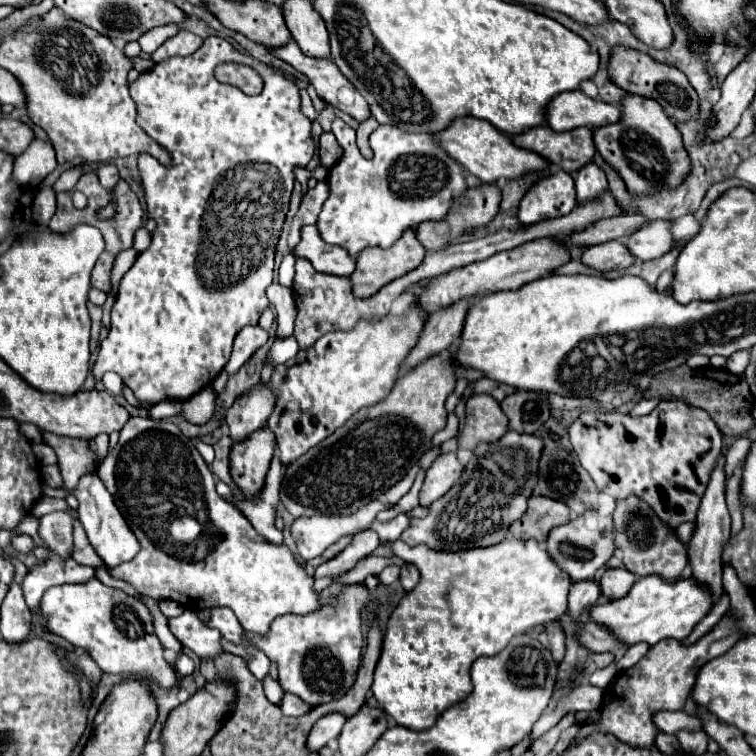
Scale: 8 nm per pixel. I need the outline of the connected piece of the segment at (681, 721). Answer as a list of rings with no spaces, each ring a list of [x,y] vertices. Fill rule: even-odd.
[[[655,712],[653,714],[653,722],[659,730],[663,732],[669,732],[669,734],[675,734],[679,730],[701,730],[701,720],[697,716],[687,716],[685,712]]]

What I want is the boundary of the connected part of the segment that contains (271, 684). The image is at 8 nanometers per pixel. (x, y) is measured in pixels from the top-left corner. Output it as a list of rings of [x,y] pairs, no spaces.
[[[267,676],[263,684],[265,684],[265,696],[267,696],[273,704],[279,704],[281,698],[283,698],[283,694],[285,694],[285,690],[283,690],[271,676]]]

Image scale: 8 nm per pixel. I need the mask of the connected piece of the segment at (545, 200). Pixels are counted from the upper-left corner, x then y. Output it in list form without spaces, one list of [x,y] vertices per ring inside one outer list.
[[[557,170],[537,180],[521,198],[519,222],[523,226],[569,214],[577,206],[573,178],[565,170]]]

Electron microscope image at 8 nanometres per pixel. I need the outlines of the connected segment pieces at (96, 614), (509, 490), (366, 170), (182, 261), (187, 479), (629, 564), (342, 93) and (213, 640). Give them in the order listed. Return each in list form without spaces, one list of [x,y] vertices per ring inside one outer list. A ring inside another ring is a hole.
[[[91,578],[83,584],[51,586],[51,590],[43,594],[41,608],[49,622],[49,630],[73,646],[83,648],[103,672],[141,674],[161,688],[173,688],[177,684],[179,676],[163,658],[163,646],[153,630],[149,610],[125,592]]]
[[[509,430],[503,438],[499,438],[499,442],[477,446],[473,450],[473,458],[465,466],[455,486],[429,506],[429,514],[425,518],[411,518],[409,528],[401,534],[401,540],[407,542],[409,546],[425,544],[431,550],[443,550],[443,552],[487,548],[499,544],[501,540],[505,540],[509,524],[519,520],[527,510],[527,498],[533,494],[537,486],[537,468],[539,468],[541,450],[543,450],[541,438],[529,434],[515,434],[515,430]]]
[[[335,118],[331,124],[331,132],[343,146],[343,156],[329,172],[327,181],[330,194],[319,214],[317,230],[327,244],[343,246],[351,256],[357,256],[363,248],[369,246],[389,248],[407,228],[415,228],[425,220],[443,220],[453,200],[459,198],[467,188],[465,178],[461,176],[463,166],[447,156],[433,142],[431,134],[407,134],[397,126],[379,126],[369,138],[369,146],[373,148],[375,156],[373,160],[365,160],[355,144],[355,130],[351,126],[347,126],[341,118]]]
[[[209,36],[203,42],[203,46],[191,56],[167,58],[167,60],[155,64],[151,70],[143,72],[131,84],[129,92],[131,92],[131,98],[137,104],[137,124],[159,146],[163,146],[167,152],[171,152],[171,166],[159,164],[159,160],[155,160],[149,154],[139,156],[139,172],[141,172],[141,178],[143,178],[147,212],[149,212],[149,218],[153,218],[157,222],[157,228],[153,232],[149,248],[139,252],[135,264],[121,278],[117,300],[115,300],[111,311],[111,328],[109,328],[107,338],[99,346],[99,356],[97,356],[97,362],[93,366],[93,374],[95,374],[95,380],[101,380],[105,372],[109,372],[109,370],[117,372],[123,378],[123,382],[133,390],[139,404],[143,404],[143,406],[151,404],[153,406],[153,404],[159,404],[159,386],[191,386],[191,380],[213,380],[229,360],[235,334],[247,324],[257,324],[261,312],[269,306],[269,300],[265,296],[265,288],[273,282],[273,256],[275,256],[275,246],[277,246],[277,240],[279,240],[279,234],[281,234],[281,226],[285,222],[285,214],[289,210],[289,198],[291,198],[291,190],[293,190],[293,184],[295,184],[293,170],[297,166],[305,168],[309,164],[309,160],[315,154],[315,142],[311,138],[311,122],[301,112],[301,96],[299,96],[297,84],[291,82],[289,78],[285,78],[275,68],[259,62],[257,58],[253,58],[249,54],[241,54],[227,40],[223,40],[219,36]],[[221,62],[237,62],[237,64],[245,64],[245,66],[255,68],[261,74],[261,78],[265,80],[263,92],[259,96],[247,96],[231,84],[217,82],[215,76],[213,76],[213,68]]]
[[[131,418],[127,422],[127,426],[123,426],[121,430],[121,438],[117,442],[117,446],[113,450],[109,450],[109,454],[105,456],[105,460],[99,464],[97,468],[97,476],[101,478],[101,482],[105,484],[105,488],[113,494],[115,498],[115,504],[117,508],[121,510],[123,518],[127,520],[129,528],[133,530],[133,534],[137,536],[139,544],[141,544],[141,552],[137,554],[135,560],[131,562],[125,562],[117,568],[109,568],[109,572],[115,576],[115,578],[121,578],[129,584],[133,584],[141,594],[145,596],[151,596],[155,600],[173,600],[185,608],[193,608],[193,610],[205,610],[205,608],[215,608],[215,606],[227,606],[235,612],[239,624],[249,630],[249,632],[255,632],[255,634],[267,634],[269,632],[269,626],[271,622],[277,618],[277,616],[283,616],[283,614],[311,614],[315,610],[321,610],[323,608],[323,602],[321,602],[321,596],[315,592],[313,588],[313,576],[309,576],[305,572],[303,566],[299,566],[299,562],[293,558],[293,552],[285,546],[285,544],[271,544],[267,542],[263,536],[259,536],[255,532],[255,528],[247,522],[247,518],[233,506],[229,504],[227,500],[223,500],[217,492],[215,492],[215,480],[213,480],[213,474],[209,470],[209,466],[205,464],[205,460],[201,458],[201,454],[197,452],[197,448],[193,446],[193,442],[183,436],[183,432],[173,424],[173,422],[167,422],[167,420],[149,420],[149,418]]]
[[[639,498],[619,500],[613,512],[615,520],[615,546],[623,552],[623,566],[637,576],[657,574],[667,582],[681,578],[683,568],[687,566],[687,548],[679,542],[673,528],[657,518],[657,514]]]
[[[291,40],[289,44],[285,44],[283,48],[267,48],[267,50],[269,50],[273,56],[277,56],[279,60],[291,64],[291,66],[293,66],[295,70],[299,70],[301,74],[305,74],[305,76],[309,78],[309,82],[315,86],[317,94],[319,94],[327,104],[331,104],[333,108],[343,110],[345,114],[353,116],[353,118],[359,120],[359,122],[363,122],[365,118],[371,116],[371,110],[369,110],[369,106],[367,106],[367,100],[355,90],[355,86],[351,86],[351,82],[349,82],[347,78],[343,78],[343,74],[337,70],[337,66],[335,66],[333,60],[327,60],[327,58],[309,58],[309,56],[305,56],[305,54],[299,50],[299,46],[297,46],[295,40]]]
[[[185,610],[181,616],[169,618],[169,628],[175,638],[183,646],[191,648],[199,658],[213,658],[223,652],[219,630],[205,626],[193,610]]]

